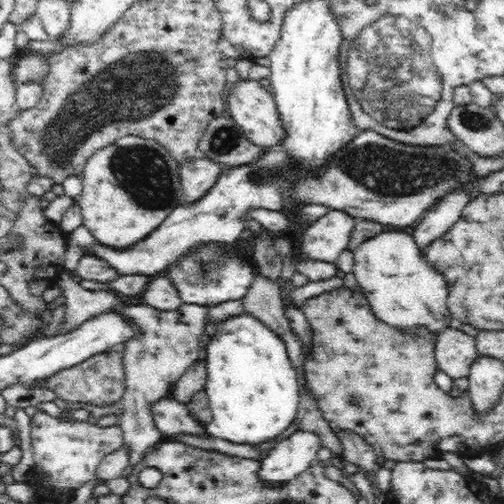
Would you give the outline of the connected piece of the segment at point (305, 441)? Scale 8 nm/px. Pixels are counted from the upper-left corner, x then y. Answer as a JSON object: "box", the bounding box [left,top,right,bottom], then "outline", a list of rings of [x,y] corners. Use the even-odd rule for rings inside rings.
{"box":[258,429,323,488],"outline":[[[298,429],[271,448],[258,476],[266,488],[282,488],[297,478],[316,459],[323,444],[315,432]]]}

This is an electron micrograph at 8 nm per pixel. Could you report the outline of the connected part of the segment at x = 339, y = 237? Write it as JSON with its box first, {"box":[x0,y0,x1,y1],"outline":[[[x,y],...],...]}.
{"box":[293,210,356,263],"outline":[[[331,210],[328,214],[322,215],[312,226],[308,226],[306,232],[302,234],[302,240],[296,245],[293,243],[294,255],[312,261],[322,261],[335,263],[338,256],[347,249],[350,234],[356,219],[344,211]]]}

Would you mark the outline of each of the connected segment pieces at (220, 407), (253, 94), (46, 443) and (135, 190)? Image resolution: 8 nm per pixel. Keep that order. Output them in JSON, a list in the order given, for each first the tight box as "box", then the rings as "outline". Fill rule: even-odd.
[{"box":[204,313,299,446],"outline":[[[245,313],[224,319],[217,327],[204,359],[207,369],[204,391],[212,412],[212,421],[204,424],[205,432],[222,440],[253,446],[276,439],[298,416],[299,408],[299,381],[291,359],[288,358],[287,347],[274,331],[260,322],[260,319]]]},{"box":[226,79,285,150],"outline":[[[250,79],[229,86],[226,114],[236,121],[250,142],[256,143],[265,150],[280,146],[285,138],[284,123],[281,121],[276,101],[266,83]]]},{"box":[31,413,123,498],"outline":[[[48,413],[36,414],[31,420],[31,450],[34,450],[34,472],[36,476],[46,478],[46,482],[40,482],[35,494],[48,496],[48,488],[58,490],[56,498],[68,496],[72,490],[84,486],[86,482],[94,480],[94,470],[99,462],[110,453],[123,447],[123,430],[118,424],[112,428],[92,426],[85,422],[62,422],[56,420]]]},{"box":[74,135,184,249],"outline":[[[136,135],[116,139],[110,146],[96,150],[86,161],[80,180],[82,191],[74,199],[80,205],[82,224],[96,238],[97,243],[104,246],[120,249],[134,246],[156,230],[172,210],[184,202],[180,164],[168,154],[167,147]]]}]

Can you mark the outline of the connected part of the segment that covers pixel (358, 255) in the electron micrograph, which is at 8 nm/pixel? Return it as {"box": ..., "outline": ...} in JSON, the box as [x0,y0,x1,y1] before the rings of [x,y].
{"box":[352,231,452,334],"outline":[[[384,231],[359,244],[352,254],[352,274],[375,318],[408,334],[422,326],[440,334],[449,326],[452,314],[448,309],[448,286],[442,275],[428,265],[424,252],[410,233]]]}

